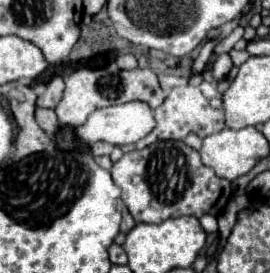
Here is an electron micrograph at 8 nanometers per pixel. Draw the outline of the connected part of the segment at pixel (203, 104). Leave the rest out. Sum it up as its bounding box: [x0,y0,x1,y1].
[136,85,224,149]

